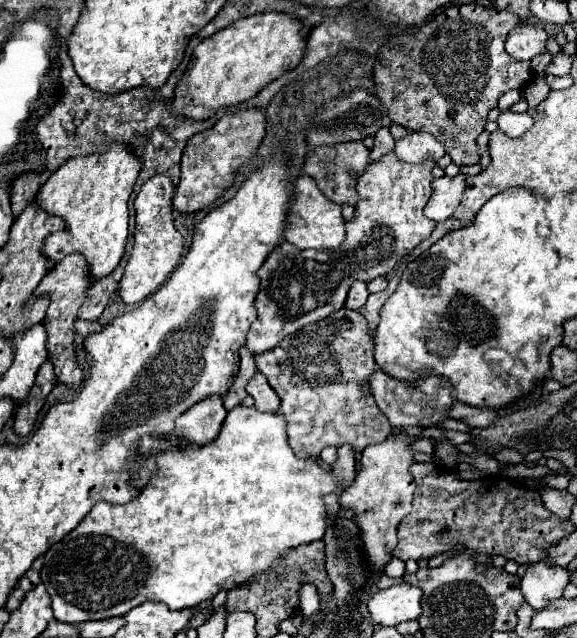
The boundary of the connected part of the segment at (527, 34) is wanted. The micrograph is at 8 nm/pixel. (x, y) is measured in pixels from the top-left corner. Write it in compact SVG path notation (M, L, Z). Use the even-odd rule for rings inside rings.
M520 24L510 30L506 38L506 50L516 60L532 60L536 54L546 50L546 30L542 24Z

